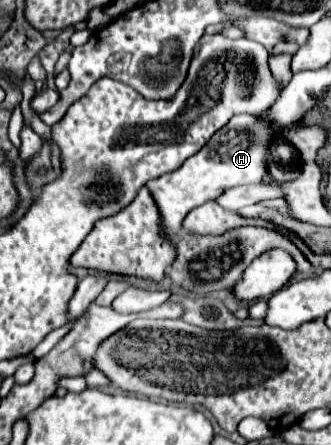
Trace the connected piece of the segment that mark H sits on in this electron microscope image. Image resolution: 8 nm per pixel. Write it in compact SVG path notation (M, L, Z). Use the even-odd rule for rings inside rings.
M242 114L234 116L224 128L220 128L200 152L196 152L192 158L188 158L180 170L174 170L172 174L164 174L160 178L154 178L146 184L150 190L158 210L160 210L160 228L162 236L166 240L174 240L176 234L182 228L182 220L186 214L208 202L216 200L224 190L242 186L242 184L256 184L262 180L266 164L264 164L264 148L268 146L270 138L278 132L276 124L266 124L258 116Z

